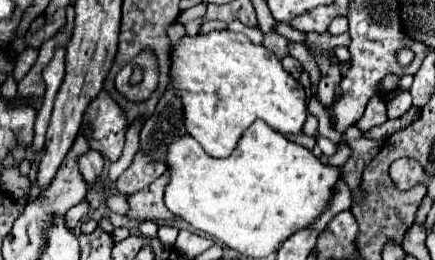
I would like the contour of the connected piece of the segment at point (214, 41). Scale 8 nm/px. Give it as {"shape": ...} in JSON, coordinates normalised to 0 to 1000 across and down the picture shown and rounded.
{"shape":[[[492,115],[455,138],[423,138],[405,177],[395,177],[395,269],[400,331],[418,377],[428,423],[428,492],[441,531],[451,531],[474,592],[492,608],[524,608],[561,500],[593,454],[607,454],[630,500],[648,515],[694,515],[699,469],[708,454],[703,346],[699,331],[653,269],[644,231],[611,192],[607,177],[589,177],[570,138],[543,131],[529,115]]]}

